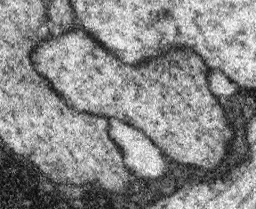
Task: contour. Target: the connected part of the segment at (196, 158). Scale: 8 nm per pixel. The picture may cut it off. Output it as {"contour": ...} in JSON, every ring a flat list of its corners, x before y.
{"contour":[[72,28,36,49,31,62,68,105,134,126,182,165,216,169,228,155,234,133,209,88,209,67,194,51,170,51,147,65,128,66,83,28]]}

